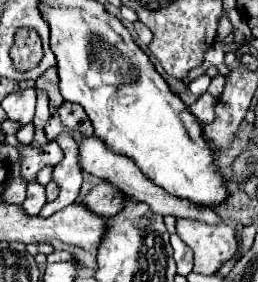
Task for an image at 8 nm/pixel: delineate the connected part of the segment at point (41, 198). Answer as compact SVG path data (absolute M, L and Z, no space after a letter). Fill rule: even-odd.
M32 182L28 184L28 196L26 196L26 202L22 204L24 212L28 216L38 216L40 208L46 204L46 196L44 196L44 188L38 184L38 182Z

